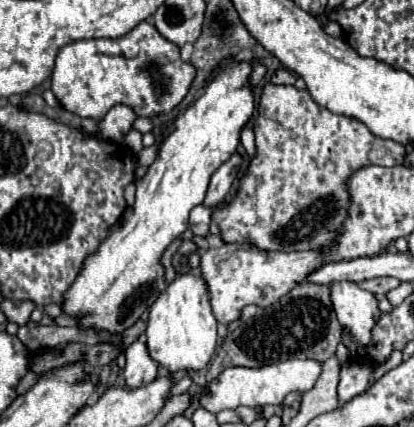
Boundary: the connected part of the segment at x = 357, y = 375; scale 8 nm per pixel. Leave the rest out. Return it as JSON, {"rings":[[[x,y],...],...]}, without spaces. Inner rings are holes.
{"rings":[[[347,361],[341,365],[341,383],[339,383],[339,401],[347,403],[353,397],[361,395],[367,385],[369,385],[369,377],[371,377],[371,365],[367,363],[355,363],[355,361]]]}

